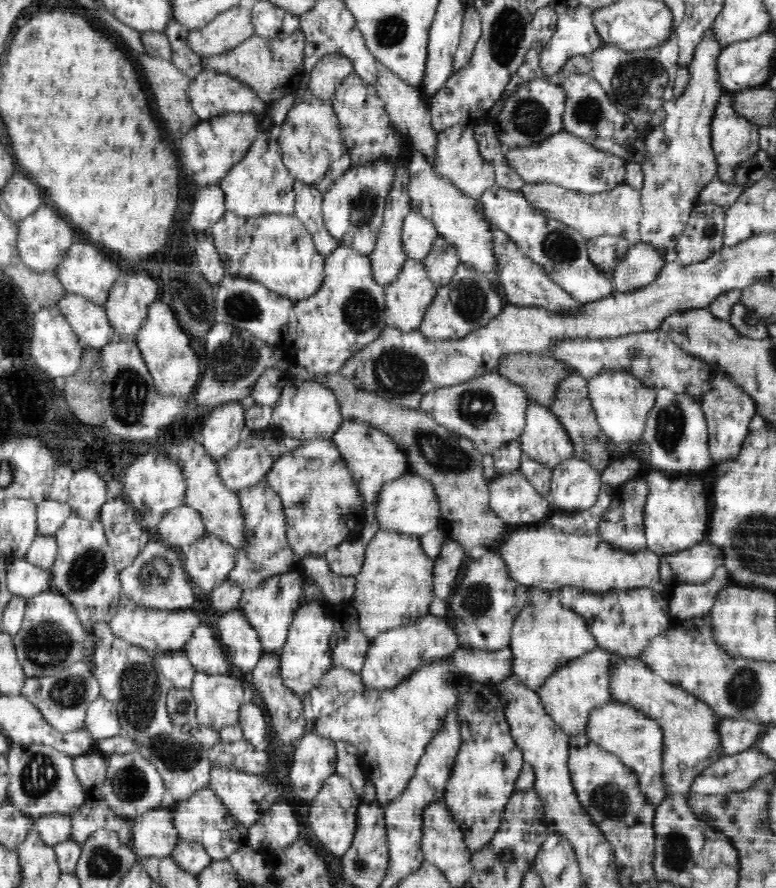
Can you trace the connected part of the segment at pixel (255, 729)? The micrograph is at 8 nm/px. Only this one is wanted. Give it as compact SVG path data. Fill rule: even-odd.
M250 701L243 705L239 712L240 727L244 738L256 748L264 748L268 734L268 717L264 708Z

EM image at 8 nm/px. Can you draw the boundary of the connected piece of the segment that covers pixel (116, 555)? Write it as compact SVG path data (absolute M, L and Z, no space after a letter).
M119 496L102 504L100 521L104 525L107 543L113 552L114 566L117 571L122 572L140 554L143 526L136 518L132 506Z

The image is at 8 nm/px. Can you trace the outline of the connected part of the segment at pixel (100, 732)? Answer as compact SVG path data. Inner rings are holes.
M101 694L88 705L85 729L88 730L94 742L120 735L123 727L117 712L115 702L106 700Z

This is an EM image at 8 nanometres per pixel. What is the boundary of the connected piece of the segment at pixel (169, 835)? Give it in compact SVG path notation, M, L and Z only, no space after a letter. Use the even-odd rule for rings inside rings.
M164 805L139 814L130 823L130 846L140 859L171 856L180 841L173 825L173 813Z

